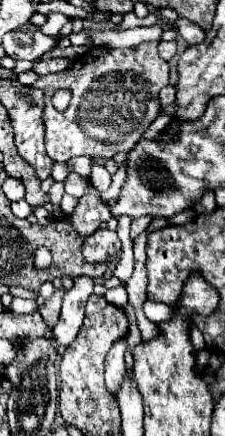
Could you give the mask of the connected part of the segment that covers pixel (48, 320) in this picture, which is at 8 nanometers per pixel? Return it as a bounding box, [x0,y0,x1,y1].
[39,288,65,326]

